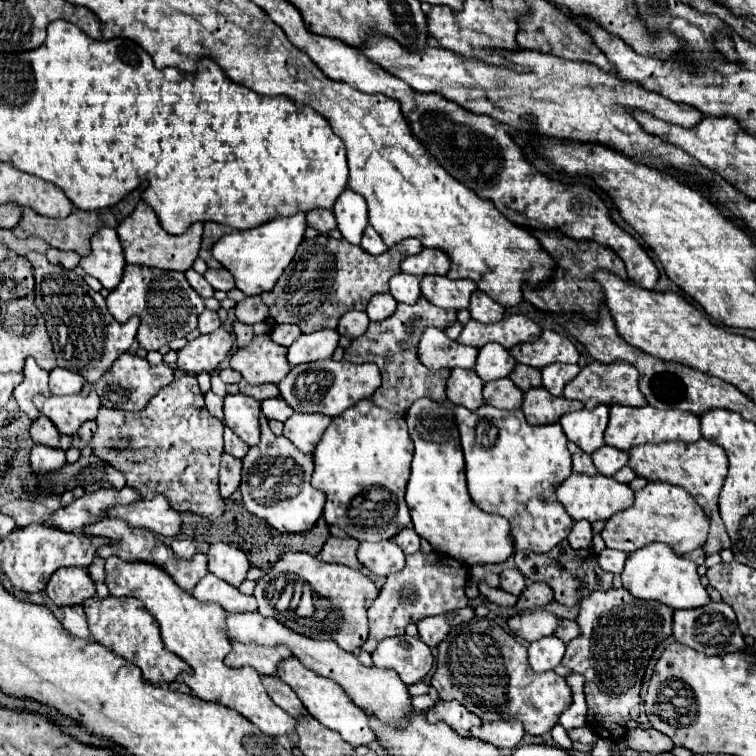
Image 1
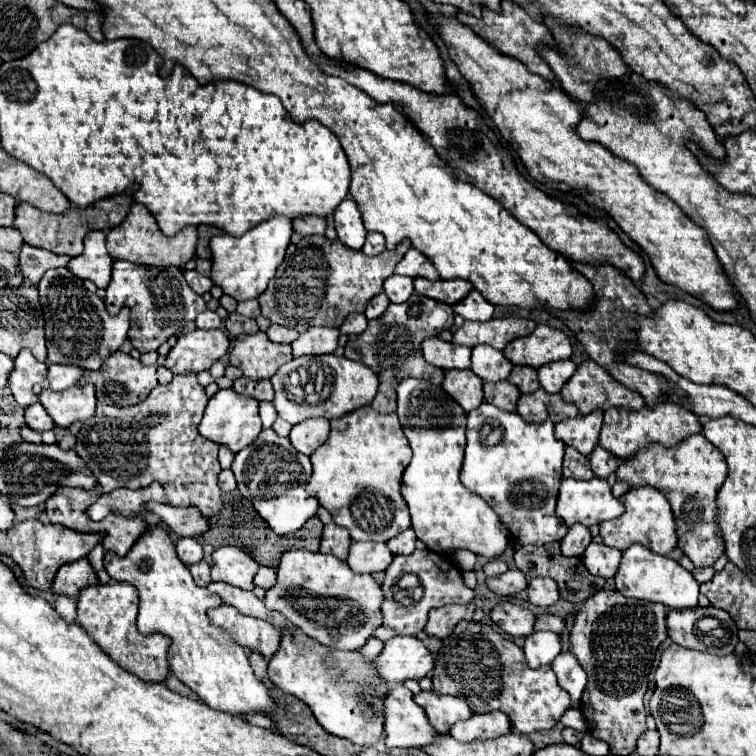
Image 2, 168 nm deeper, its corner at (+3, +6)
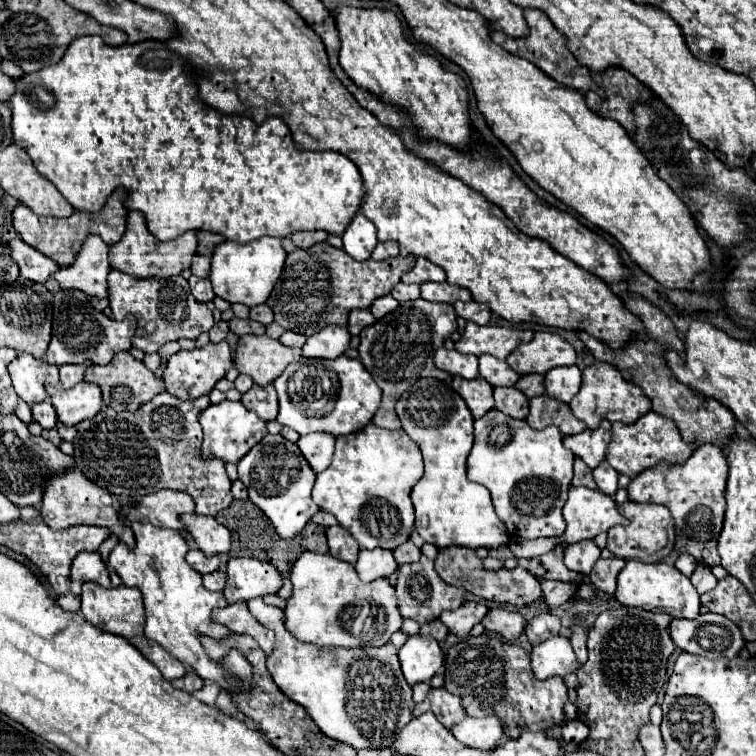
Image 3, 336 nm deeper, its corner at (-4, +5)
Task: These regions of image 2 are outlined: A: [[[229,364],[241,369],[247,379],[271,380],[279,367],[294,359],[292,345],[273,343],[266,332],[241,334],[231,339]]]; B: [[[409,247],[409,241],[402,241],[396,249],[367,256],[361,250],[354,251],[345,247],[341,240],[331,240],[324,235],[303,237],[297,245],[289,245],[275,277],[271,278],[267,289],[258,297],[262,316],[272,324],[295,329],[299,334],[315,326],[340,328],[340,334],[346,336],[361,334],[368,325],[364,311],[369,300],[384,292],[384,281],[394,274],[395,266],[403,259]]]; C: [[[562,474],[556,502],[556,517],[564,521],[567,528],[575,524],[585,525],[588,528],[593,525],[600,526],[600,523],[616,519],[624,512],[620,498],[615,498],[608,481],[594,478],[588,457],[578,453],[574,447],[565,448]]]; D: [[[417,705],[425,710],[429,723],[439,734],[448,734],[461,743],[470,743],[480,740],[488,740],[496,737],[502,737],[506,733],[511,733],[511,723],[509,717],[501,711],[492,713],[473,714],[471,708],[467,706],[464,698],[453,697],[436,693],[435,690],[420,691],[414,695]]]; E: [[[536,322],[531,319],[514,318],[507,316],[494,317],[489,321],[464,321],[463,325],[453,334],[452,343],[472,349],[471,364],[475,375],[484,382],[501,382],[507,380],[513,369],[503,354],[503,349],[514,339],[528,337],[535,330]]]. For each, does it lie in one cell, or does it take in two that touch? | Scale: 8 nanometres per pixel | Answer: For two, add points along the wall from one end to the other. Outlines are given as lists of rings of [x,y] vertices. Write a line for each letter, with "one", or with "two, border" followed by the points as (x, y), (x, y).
A: one
B: two, border (363, 314), (351, 312), (342, 321), (340, 327)
C: two, border (563, 478), (572, 477), (579, 480), (593, 478)
D: two, border (473, 715), (457, 720), (448, 729), (448, 733)
E: two, border (472, 349), (477, 344), (483, 343), (489, 344), (501, 352)

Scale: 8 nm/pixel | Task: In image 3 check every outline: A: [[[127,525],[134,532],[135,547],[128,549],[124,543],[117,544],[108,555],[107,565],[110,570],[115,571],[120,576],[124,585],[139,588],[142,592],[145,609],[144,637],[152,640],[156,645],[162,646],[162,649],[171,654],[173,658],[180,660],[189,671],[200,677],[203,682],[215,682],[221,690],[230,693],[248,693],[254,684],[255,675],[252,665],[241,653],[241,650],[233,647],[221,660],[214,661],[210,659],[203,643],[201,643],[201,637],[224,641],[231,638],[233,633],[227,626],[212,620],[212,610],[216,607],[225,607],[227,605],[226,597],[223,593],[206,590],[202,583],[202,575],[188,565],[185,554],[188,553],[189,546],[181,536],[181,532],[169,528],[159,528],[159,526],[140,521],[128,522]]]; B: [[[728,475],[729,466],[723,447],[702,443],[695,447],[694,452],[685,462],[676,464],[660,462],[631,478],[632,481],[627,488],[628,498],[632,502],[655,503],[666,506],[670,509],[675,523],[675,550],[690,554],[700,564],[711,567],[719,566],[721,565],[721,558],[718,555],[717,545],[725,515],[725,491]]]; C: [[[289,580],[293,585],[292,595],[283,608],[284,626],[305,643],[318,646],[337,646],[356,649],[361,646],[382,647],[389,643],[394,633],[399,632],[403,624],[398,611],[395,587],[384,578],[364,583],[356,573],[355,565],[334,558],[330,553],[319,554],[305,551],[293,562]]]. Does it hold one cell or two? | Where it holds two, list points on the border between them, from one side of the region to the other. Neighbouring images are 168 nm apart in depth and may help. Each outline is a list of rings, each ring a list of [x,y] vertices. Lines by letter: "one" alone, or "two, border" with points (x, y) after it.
A: one
B: one
C: one

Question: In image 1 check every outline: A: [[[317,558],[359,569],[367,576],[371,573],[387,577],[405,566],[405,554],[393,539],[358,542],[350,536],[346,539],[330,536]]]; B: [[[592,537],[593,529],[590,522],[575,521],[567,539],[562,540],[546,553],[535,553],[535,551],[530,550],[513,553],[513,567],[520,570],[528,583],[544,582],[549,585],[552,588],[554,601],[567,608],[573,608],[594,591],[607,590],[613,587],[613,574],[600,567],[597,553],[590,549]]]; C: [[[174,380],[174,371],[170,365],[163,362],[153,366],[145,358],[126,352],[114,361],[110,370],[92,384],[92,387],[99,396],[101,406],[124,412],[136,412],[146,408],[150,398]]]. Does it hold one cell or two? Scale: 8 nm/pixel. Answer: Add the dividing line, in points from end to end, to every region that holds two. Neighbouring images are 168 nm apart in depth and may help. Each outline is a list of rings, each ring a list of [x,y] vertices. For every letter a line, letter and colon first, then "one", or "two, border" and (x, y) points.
A: two, border (360, 542), (356, 549), (356, 558), (370, 572)
B: two, border (567, 539), (573, 548), (589, 548)
C: one

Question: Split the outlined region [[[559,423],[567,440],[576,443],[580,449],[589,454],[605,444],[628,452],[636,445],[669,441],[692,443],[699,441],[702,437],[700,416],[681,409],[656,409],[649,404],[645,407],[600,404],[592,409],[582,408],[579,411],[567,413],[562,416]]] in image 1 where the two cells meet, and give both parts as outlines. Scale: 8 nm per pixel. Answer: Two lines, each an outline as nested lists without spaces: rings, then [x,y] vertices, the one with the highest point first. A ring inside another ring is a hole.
[[[600,404],[592,409],[582,408],[567,413],[559,420],[567,440],[592,454],[605,445],[604,436],[609,423],[609,406]]]
[[[647,404],[645,407],[609,406],[609,423],[604,442],[620,451],[628,452],[636,445],[657,444],[669,441],[692,443],[701,439],[700,416],[681,409],[656,409]]]

